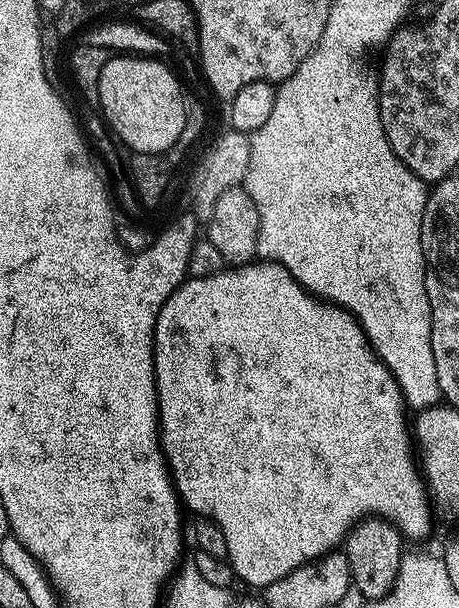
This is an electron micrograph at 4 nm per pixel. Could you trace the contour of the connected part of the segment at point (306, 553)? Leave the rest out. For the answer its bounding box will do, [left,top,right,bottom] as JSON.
[152,260,434,590]

